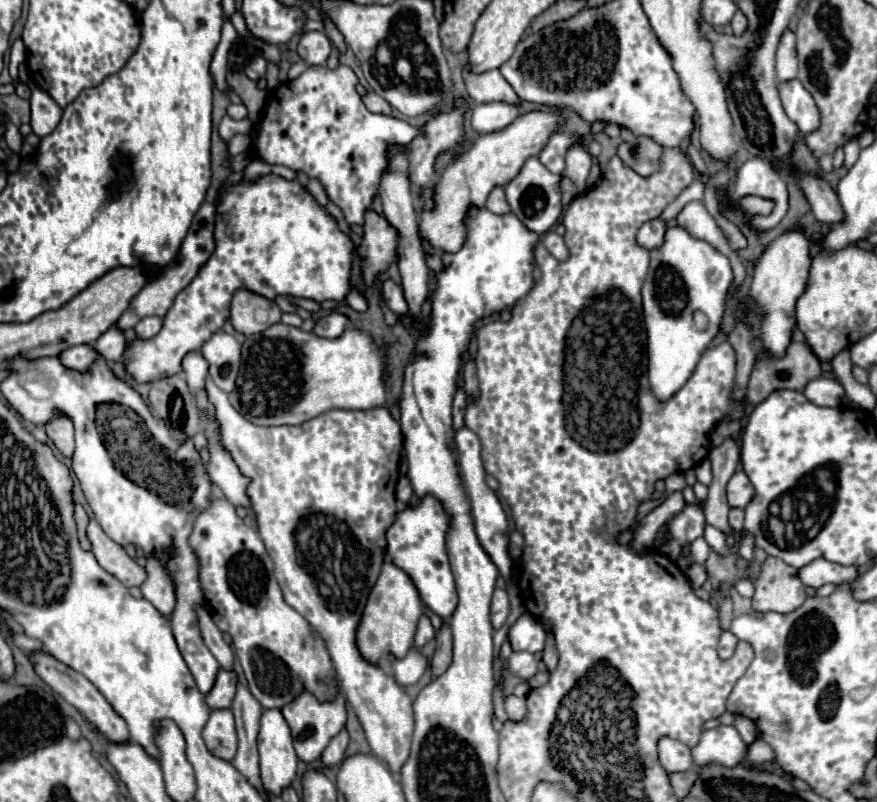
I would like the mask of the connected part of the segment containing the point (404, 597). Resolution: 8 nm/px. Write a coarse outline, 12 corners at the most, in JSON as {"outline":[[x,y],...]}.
{"outline":[[386,559],[356,629],[368,663],[412,649],[422,601]]}

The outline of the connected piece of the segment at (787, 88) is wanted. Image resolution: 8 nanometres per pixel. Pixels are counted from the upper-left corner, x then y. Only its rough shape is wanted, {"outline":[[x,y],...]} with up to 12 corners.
{"outline":[[800,81],[778,87],[786,115],[802,135],[820,127],[820,111]]}

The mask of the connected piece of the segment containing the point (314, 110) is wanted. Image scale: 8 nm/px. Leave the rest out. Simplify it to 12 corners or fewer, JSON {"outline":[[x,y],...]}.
{"outline":[[310,67],[268,95],[254,147],[320,179],[350,225],[390,147],[424,135],[370,113],[354,71]]}

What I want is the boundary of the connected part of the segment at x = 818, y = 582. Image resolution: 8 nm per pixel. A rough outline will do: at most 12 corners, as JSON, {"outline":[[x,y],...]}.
{"outline":[[816,559],[798,569],[808,587],[856,579],[856,567]]}

